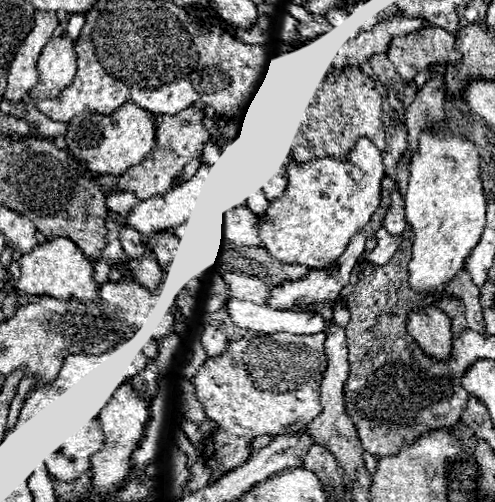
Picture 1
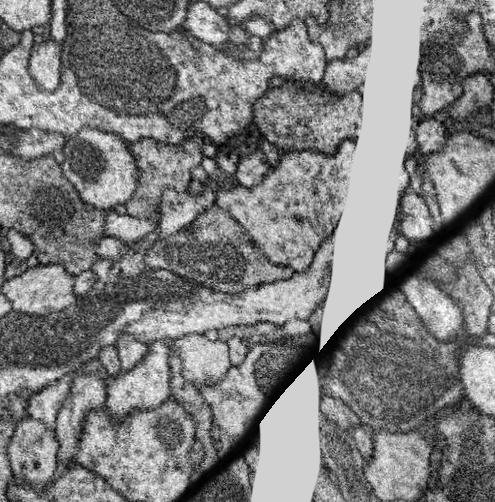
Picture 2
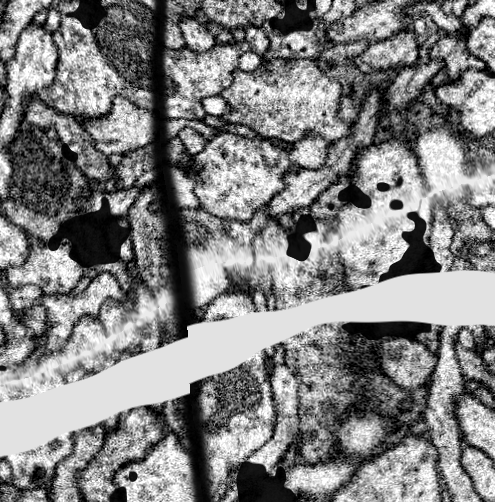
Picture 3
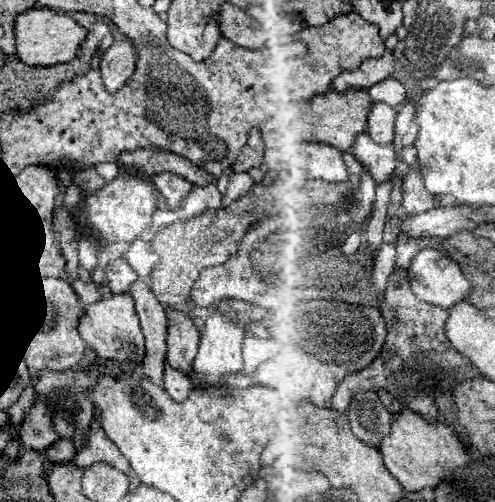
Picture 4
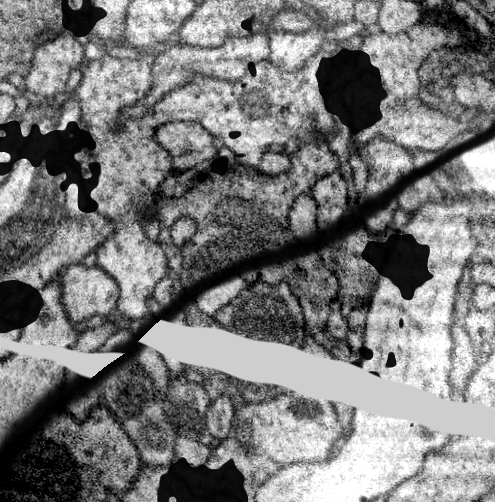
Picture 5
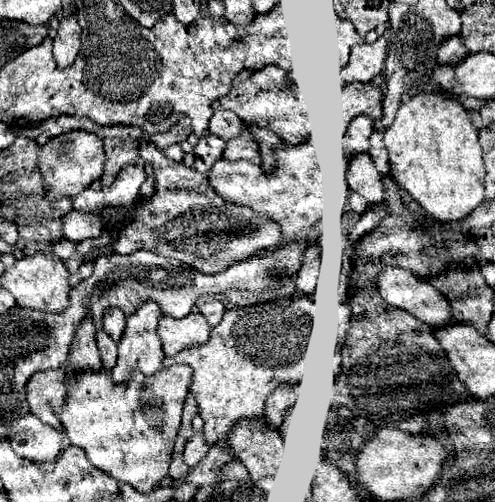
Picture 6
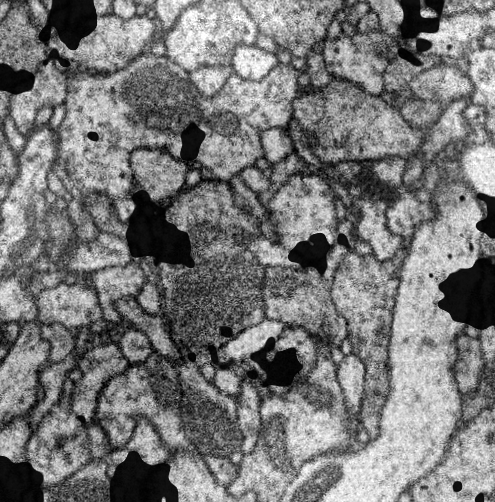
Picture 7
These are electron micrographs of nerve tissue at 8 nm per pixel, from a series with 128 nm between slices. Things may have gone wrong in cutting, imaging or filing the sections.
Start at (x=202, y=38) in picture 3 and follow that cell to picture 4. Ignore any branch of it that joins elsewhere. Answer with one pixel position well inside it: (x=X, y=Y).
(x=235, y=25)

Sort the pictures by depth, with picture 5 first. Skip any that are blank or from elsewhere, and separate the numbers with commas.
5, 7, 3, 1, 2, 6, 4

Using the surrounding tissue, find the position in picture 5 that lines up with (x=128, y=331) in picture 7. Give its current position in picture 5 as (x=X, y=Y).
(x=138, y=317)

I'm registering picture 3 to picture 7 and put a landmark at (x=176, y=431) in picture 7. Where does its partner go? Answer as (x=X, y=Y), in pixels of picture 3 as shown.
(x=166, y=431)

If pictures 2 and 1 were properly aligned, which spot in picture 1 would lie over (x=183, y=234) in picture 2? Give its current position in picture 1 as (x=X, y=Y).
(x=182, y=203)

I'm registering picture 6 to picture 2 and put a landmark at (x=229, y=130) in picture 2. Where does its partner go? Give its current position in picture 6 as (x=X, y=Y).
(x=211, y=114)

